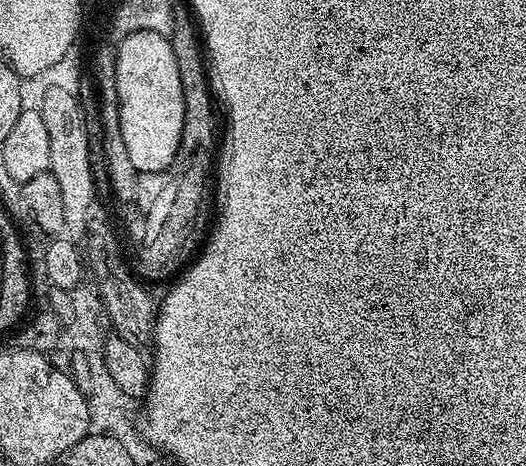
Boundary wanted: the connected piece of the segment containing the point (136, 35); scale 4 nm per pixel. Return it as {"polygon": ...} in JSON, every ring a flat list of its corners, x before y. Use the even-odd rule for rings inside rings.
{"polygon":[[153,31,129,32,118,43,119,48,113,51,115,88,126,166,131,171,157,173,174,163,185,125,185,93,181,89,176,44,168,36]]}

